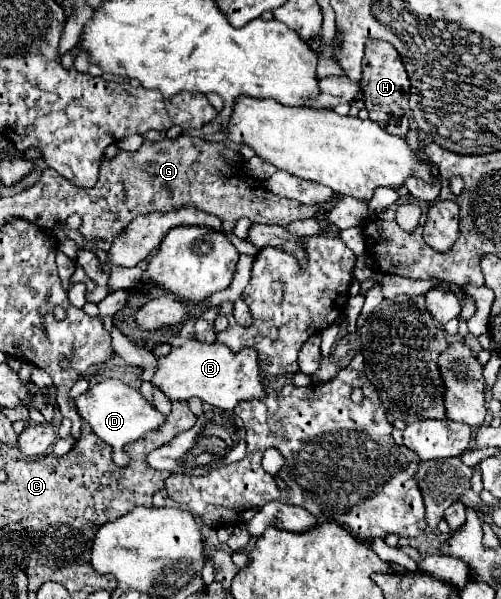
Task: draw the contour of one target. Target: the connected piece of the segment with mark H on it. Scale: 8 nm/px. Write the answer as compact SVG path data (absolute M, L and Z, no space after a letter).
M378 39L366 41L366 53L362 59L362 75L364 79L360 83L360 89L362 89L370 119L376 121L390 135L404 137L410 125L410 107L408 107L410 81L398 51L388 41L378 41Z

